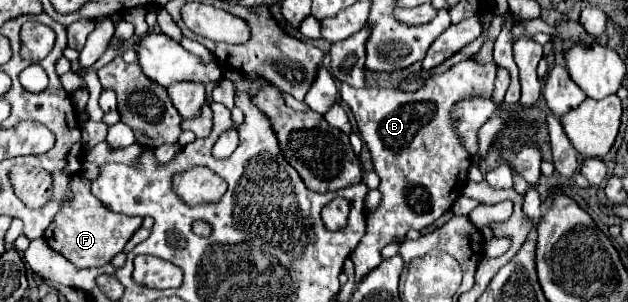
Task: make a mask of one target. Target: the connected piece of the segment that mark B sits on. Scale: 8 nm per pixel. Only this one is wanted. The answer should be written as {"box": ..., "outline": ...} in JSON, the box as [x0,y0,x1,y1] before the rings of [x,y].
{"box":[340,60,494,282],"outline":[[[466,60],[454,64],[444,74],[432,76],[426,86],[416,92],[404,92],[400,88],[356,90],[350,84],[340,86],[340,98],[352,108],[358,132],[370,148],[374,170],[380,176],[378,190],[382,192],[382,204],[378,210],[368,214],[366,234],[352,252],[356,282],[360,282],[364,272],[370,272],[382,262],[380,250],[386,244],[396,236],[404,238],[412,228],[424,230],[434,224],[462,194],[472,160],[468,152],[460,148],[456,132],[452,132],[450,108],[464,96],[492,96],[494,78],[494,62],[476,64],[474,60]]]}

